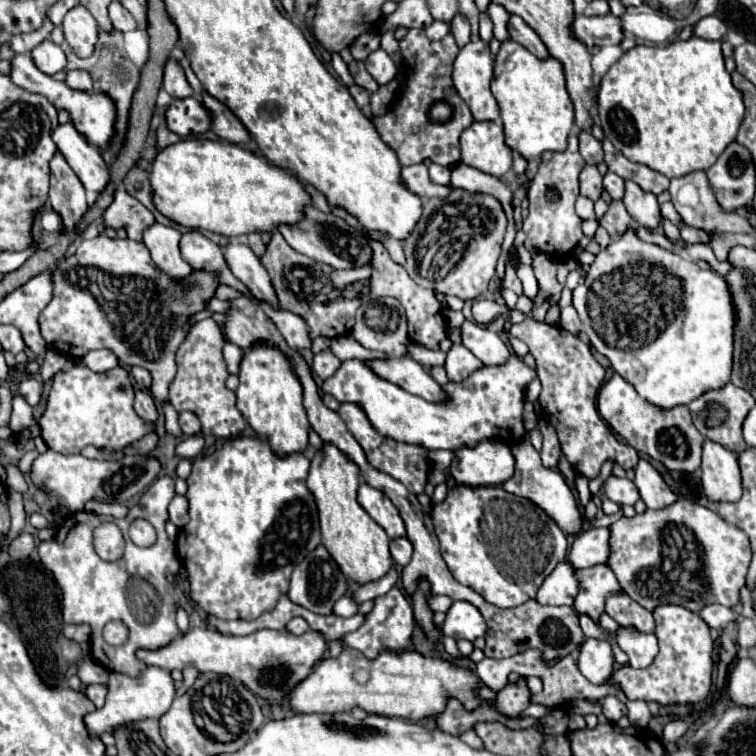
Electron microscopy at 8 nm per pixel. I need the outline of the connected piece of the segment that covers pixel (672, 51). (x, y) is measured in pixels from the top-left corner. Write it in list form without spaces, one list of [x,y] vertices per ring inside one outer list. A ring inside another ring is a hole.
[[[689,37],[687,41],[673,41],[665,47],[639,45],[629,49],[601,79],[599,119],[605,137],[619,147],[627,159],[643,163],[669,179],[693,171],[707,171],[729,143],[735,141],[743,113],[743,93],[731,83],[719,41]]]

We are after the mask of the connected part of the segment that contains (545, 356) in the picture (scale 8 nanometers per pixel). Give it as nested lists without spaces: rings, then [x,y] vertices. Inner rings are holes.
[[[525,319],[519,325],[511,325],[509,333],[529,347],[529,353],[537,363],[537,377],[543,385],[539,405],[543,417],[557,431],[565,459],[587,479],[595,479],[603,461],[607,459],[617,461],[623,469],[635,467],[639,461],[637,451],[631,445],[619,441],[597,411],[597,395],[605,379],[605,369],[595,361],[589,347],[577,335],[561,329],[559,325],[537,323],[531,319]]]

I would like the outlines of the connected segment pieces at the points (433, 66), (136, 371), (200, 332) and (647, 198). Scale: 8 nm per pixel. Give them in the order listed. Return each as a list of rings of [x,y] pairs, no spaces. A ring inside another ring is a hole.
[[[409,29],[399,41],[399,47],[407,65],[407,81],[399,89],[395,103],[383,115],[373,115],[371,121],[383,141],[395,149],[401,165],[431,159],[433,163],[453,167],[459,163],[459,135],[473,123],[469,107],[455,93],[451,83],[451,65],[459,47],[451,35],[441,41],[431,41],[425,29]],[[435,81],[439,81],[441,87],[435,87]]]
[[[133,367],[133,369],[131,369],[131,375],[133,375],[133,379],[135,379],[135,383],[137,383],[139,389],[143,389],[143,391],[149,391],[149,389],[151,389],[153,379],[151,379],[151,373],[149,373],[147,369],[143,369],[143,367]]]
[[[203,319],[189,329],[187,339],[177,351],[177,375],[169,385],[169,401],[177,411],[195,413],[201,421],[203,435],[229,439],[241,435],[241,431],[247,427],[247,421],[235,405],[235,393],[225,387],[229,373],[221,355],[223,343],[225,337],[221,333],[221,327],[213,319]]]
[[[625,181],[625,195],[623,203],[629,211],[629,215],[643,227],[655,229],[661,223],[659,203],[657,197],[651,193],[645,193],[635,181]]]

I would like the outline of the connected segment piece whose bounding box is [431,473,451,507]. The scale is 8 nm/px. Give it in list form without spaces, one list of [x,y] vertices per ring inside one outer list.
[[[445,473],[445,481],[435,487],[435,491],[433,491],[433,495],[431,495],[431,507],[437,505],[437,503],[441,503],[441,501],[447,497],[447,481],[449,481],[449,477],[451,477],[451,475]]]

